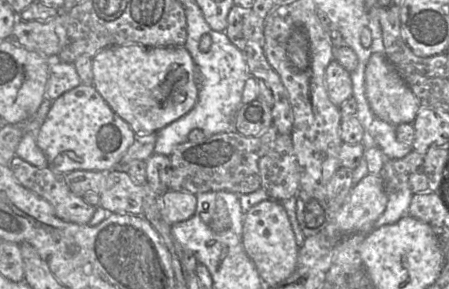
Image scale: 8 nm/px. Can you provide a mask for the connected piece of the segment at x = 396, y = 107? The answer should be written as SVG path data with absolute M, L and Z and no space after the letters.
M384 53L370 57L365 79L367 98L377 117L395 127L414 123L419 100Z

